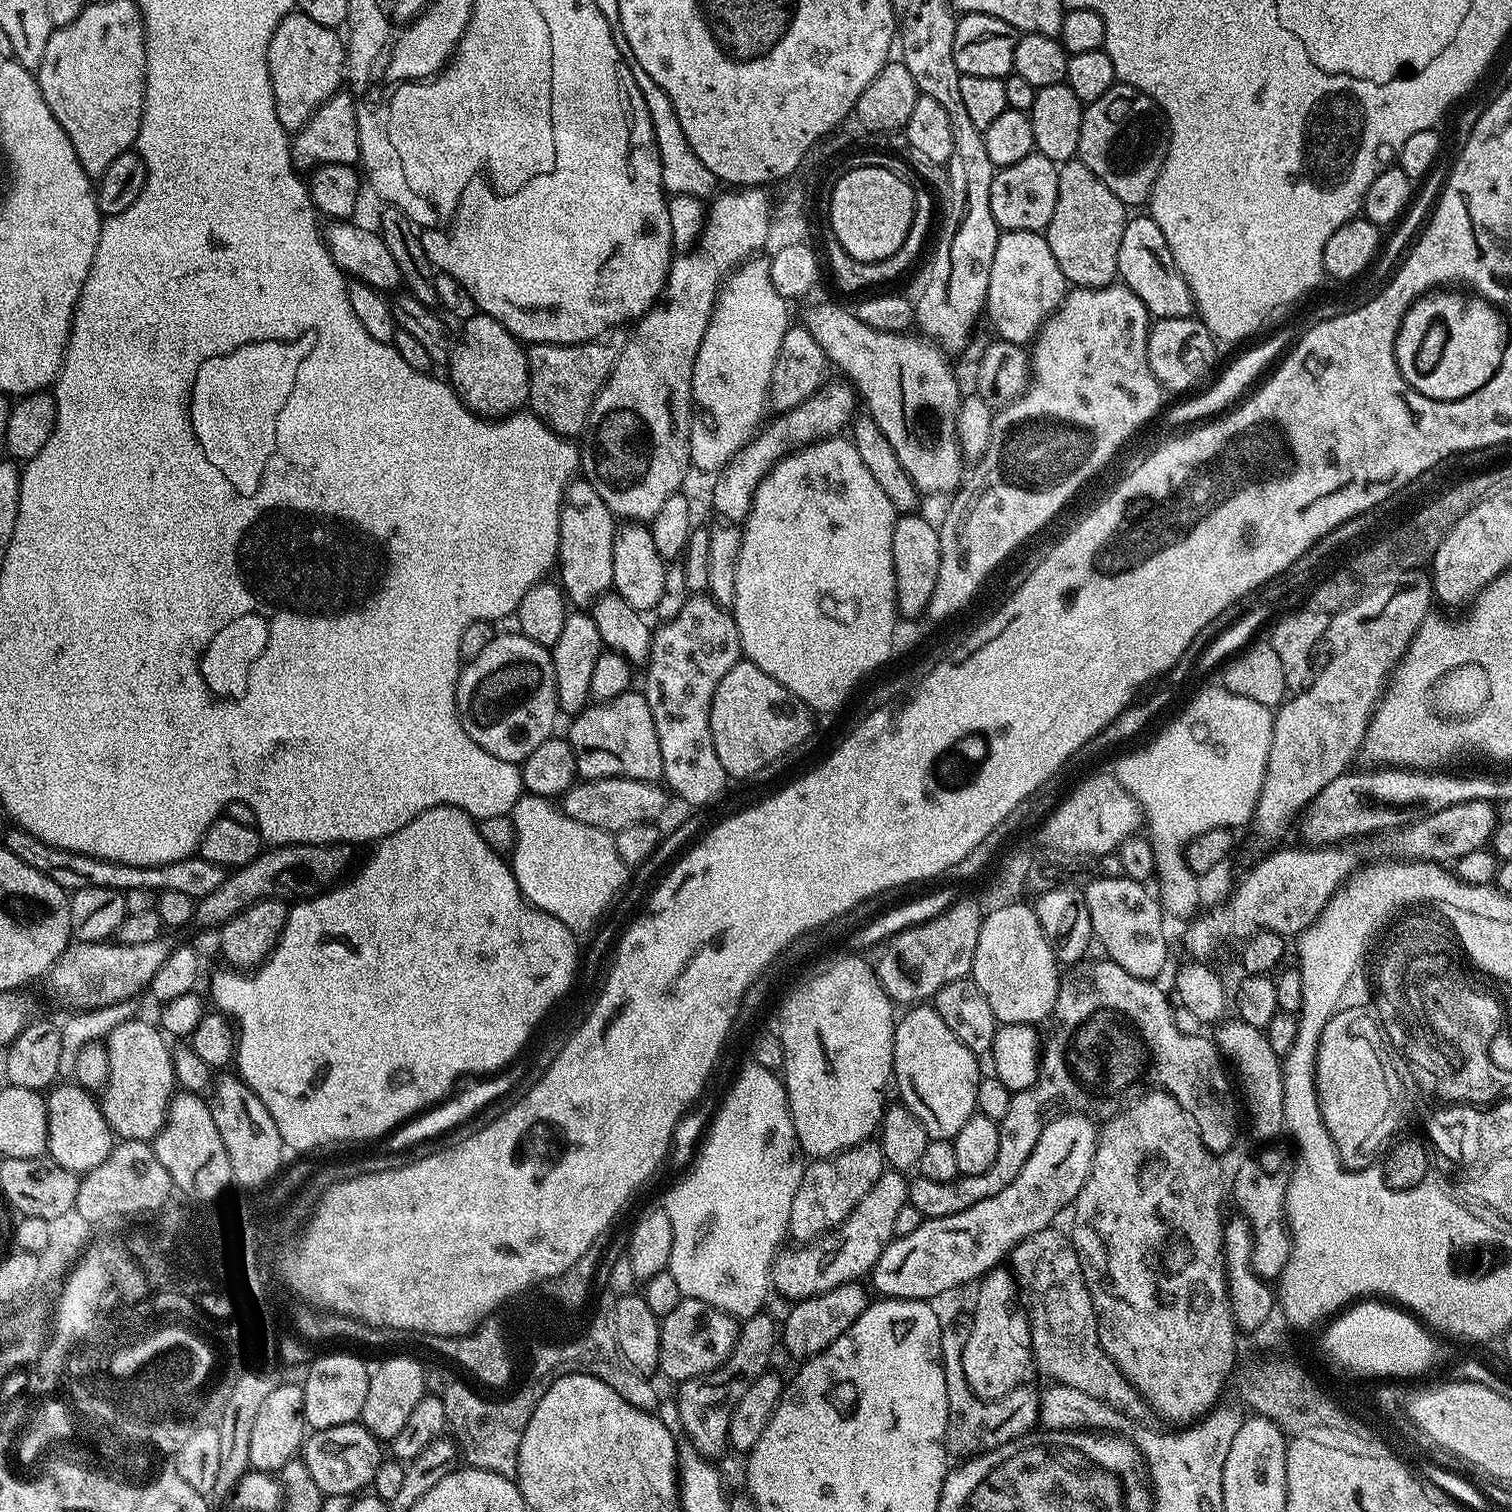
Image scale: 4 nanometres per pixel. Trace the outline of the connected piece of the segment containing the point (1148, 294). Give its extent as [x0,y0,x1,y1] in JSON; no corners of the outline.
[1118,215,1193,318]

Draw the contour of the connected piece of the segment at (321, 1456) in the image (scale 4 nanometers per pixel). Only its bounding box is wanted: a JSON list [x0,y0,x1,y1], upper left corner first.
[302,1422,382,1497]

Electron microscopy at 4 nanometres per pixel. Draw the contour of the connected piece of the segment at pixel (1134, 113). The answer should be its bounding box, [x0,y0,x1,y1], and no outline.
[1078,82,1169,206]

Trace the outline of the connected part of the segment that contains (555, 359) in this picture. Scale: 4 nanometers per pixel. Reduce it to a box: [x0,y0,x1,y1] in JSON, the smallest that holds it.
[527,342,617,438]

